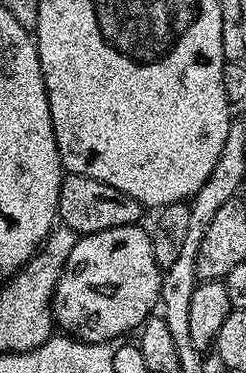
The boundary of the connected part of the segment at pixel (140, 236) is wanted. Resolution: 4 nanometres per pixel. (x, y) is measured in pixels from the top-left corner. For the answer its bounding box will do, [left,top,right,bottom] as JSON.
[52,225,162,343]

